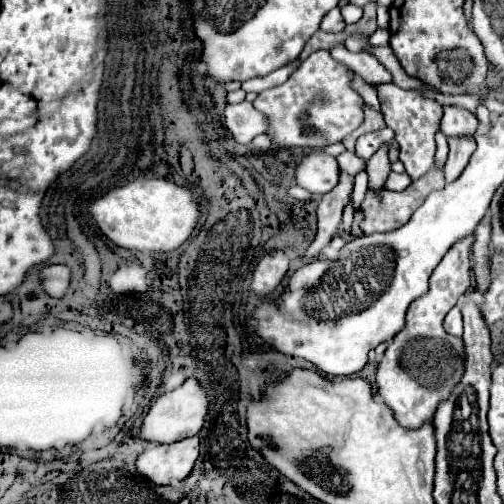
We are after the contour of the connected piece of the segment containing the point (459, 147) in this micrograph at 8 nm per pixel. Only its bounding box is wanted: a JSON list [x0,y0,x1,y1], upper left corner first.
[445,137,475,181]

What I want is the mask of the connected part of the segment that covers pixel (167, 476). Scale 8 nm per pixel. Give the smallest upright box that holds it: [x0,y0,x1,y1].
[135,437,199,485]

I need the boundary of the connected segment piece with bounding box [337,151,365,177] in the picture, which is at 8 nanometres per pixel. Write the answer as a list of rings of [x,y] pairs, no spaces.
[[[351,151],[341,153],[341,155],[337,157],[337,163],[339,163],[339,167],[341,167],[343,171],[347,171],[351,177],[353,177],[361,167],[365,167],[365,161],[363,161],[363,159],[357,159],[357,155],[351,153]]]

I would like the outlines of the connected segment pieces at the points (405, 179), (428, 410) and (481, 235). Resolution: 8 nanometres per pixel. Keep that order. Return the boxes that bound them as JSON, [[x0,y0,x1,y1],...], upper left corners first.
[[385,173,411,191],[377,237,473,427],[473,213,491,293]]

